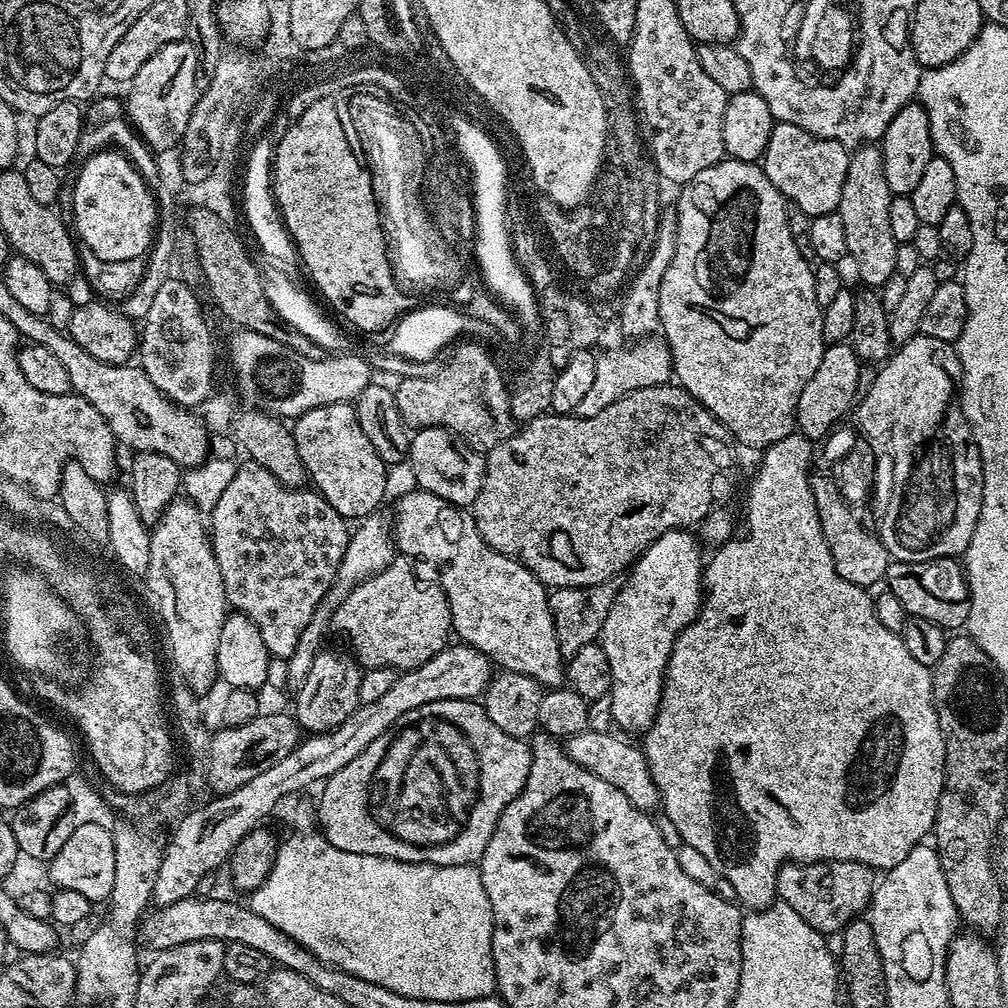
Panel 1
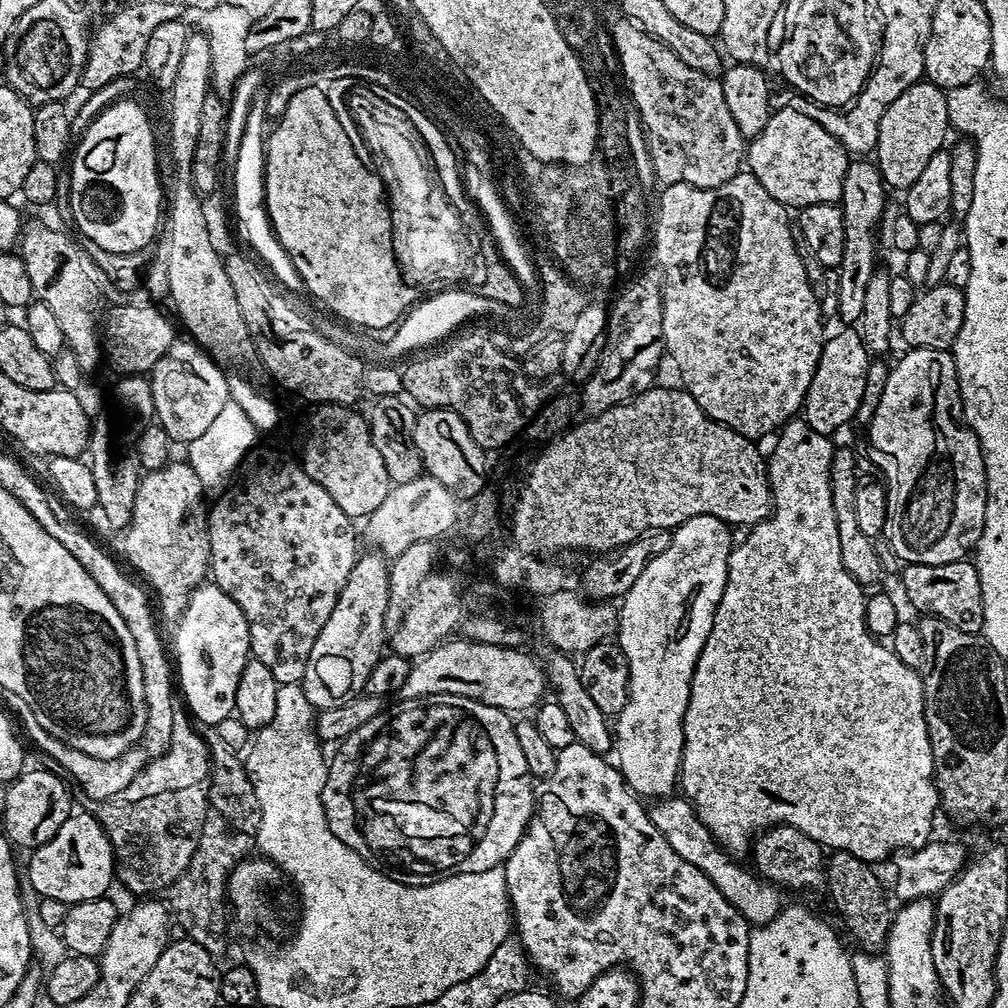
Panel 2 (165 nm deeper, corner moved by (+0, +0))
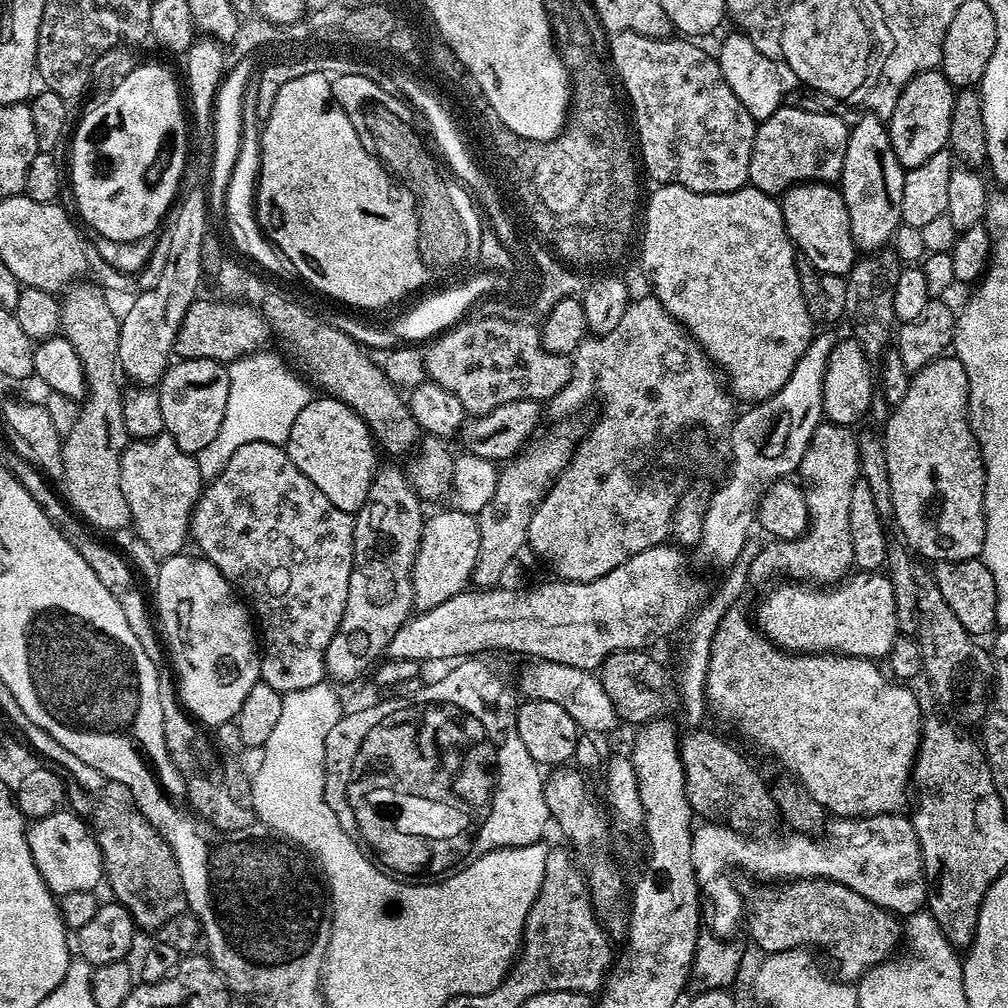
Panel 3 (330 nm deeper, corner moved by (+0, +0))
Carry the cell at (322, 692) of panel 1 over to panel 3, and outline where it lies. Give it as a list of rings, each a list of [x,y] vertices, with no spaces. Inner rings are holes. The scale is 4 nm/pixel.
[[[388,464],[377,467],[372,485],[368,491],[368,501],[355,513],[354,550],[352,551],[352,573],[350,574],[350,590],[346,594],[346,610],[342,614],[342,622],[330,638],[330,646],[324,655],[324,666],[327,675],[333,681],[356,680],[364,671],[371,669],[387,653],[390,638],[398,634],[398,630],[413,615],[412,603],[412,567],[418,554],[418,546],[422,538],[426,512],[423,512],[422,501],[408,481],[408,473],[403,467]]]

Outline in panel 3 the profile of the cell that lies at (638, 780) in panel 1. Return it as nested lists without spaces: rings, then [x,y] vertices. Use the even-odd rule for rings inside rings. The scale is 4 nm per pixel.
[[[794,880],[791,882],[781,883],[779,886],[768,886],[765,892],[760,892],[752,900],[752,913],[748,916],[748,932],[752,935],[751,943],[759,948],[764,954],[773,952],[786,951],[788,948],[795,948],[797,946],[808,946],[811,940],[829,940],[830,943],[836,947],[836,956],[840,960],[844,960],[843,979],[849,982],[856,982],[860,977],[868,971],[871,966],[880,964],[889,959],[896,951],[896,943],[902,940],[902,924],[893,913],[886,911],[885,908],[879,908],[874,902],[870,902],[866,898],[862,898],[862,894],[858,894],[854,890],[850,890],[846,886],[842,886],[833,880]]]

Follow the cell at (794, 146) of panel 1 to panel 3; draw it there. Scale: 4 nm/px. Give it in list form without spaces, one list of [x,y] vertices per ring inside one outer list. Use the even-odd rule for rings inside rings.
[[[781,106],[770,118],[759,121],[750,154],[748,184],[773,198],[796,184],[839,181],[846,162],[849,125],[832,112],[811,112],[808,108]]]

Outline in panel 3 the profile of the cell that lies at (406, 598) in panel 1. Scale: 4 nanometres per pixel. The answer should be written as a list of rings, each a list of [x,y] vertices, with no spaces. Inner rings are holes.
[[[448,506],[445,512],[436,512],[433,516],[431,513],[425,519],[418,554],[412,567],[412,603],[417,613],[442,606],[442,602],[454,598],[472,584],[480,553],[479,541],[478,522],[473,513]]]

